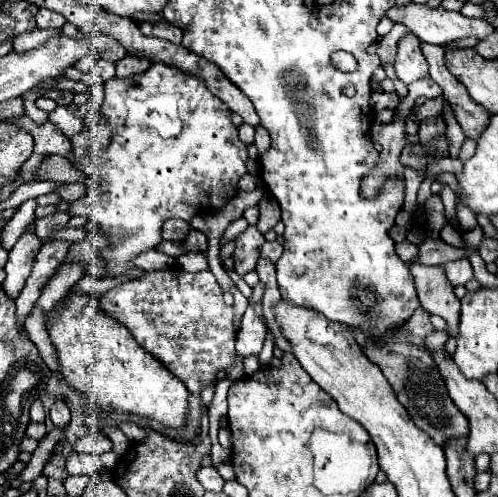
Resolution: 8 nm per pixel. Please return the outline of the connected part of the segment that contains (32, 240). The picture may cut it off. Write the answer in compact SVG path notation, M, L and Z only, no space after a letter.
M29 225L19 237L19 241L15 243L15 247L9 251L9 261L5 265L7 277L3 281L3 289L11 299L17 299L19 291L23 289L41 247L43 245L35 233L35 227Z

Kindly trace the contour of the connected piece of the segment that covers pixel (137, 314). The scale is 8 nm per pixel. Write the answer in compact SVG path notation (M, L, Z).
M183 269L145 273L141 279L125 281L115 289L103 293L99 297L99 305L109 317L123 323L145 351L149 351L173 375L177 375L191 395L201 397L205 387L213 387L217 383L217 373L235 365L239 357L235 351L235 309L233 305L225 305L223 291L209 269L199 273L187 273Z

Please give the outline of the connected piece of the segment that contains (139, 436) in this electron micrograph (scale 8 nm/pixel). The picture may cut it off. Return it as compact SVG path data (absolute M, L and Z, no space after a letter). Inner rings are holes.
M123 423L121 431L127 435L129 441L143 441L147 437L147 431L141 429L141 427L137 427L135 423Z

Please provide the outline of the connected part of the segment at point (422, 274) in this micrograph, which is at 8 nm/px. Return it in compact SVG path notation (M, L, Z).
M409 263L415 279L421 307L447 321L449 333L457 335L459 325L459 299L453 293L453 285L443 273L443 267L429 267L421 263Z

